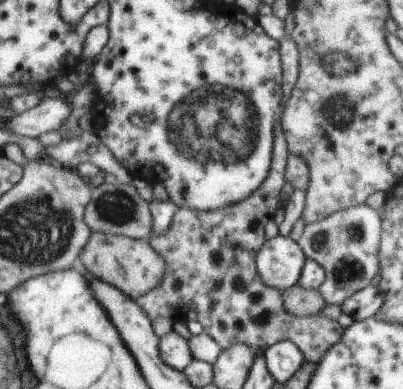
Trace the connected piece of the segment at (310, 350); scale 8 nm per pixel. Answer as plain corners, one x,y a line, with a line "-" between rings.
276,125
276,153
272,153
272,173
268,173
268,181
260,184
255,192
238,204
228,205
224,209
200,211
192,208
179,208
174,216
172,227
168,233
151,233
148,241
152,247
166,259
168,263
167,276
159,288
154,289
146,296
137,299
138,305
150,315
154,321
156,317
168,317
173,322
187,322
196,320
200,323
203,332
221,347
231,348
234,344
259,348
263,351
276,342
291,341
302,353
304,362
318,364
323,356
340,340
343,339
344,329
336,320
323,315
294,316
283,308
283,299
276,288
264,285
256,273
255,253
262,248
264,242
264,225
272,217
274,209
278,207
278,195
284,185
282,171
288,159
286,136
280,125

